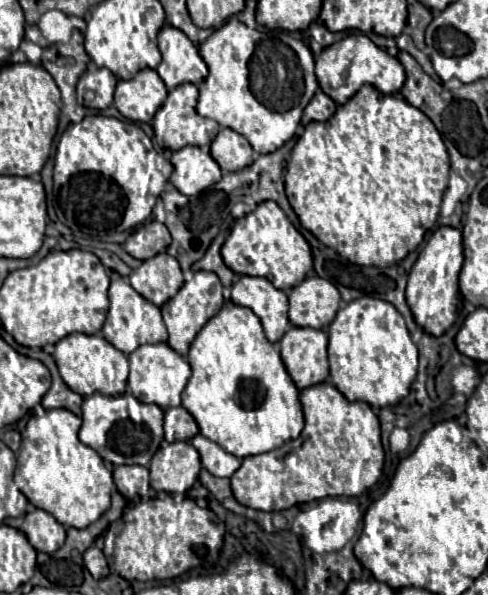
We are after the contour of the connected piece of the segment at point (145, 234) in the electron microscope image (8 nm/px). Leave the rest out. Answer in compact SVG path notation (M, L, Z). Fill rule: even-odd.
M146 221L138 225L130 237L124 243L124 249L134 257L134 259L150 259L160 251L166 251L170 245L172 237L168 233L168 227L158 221Z

